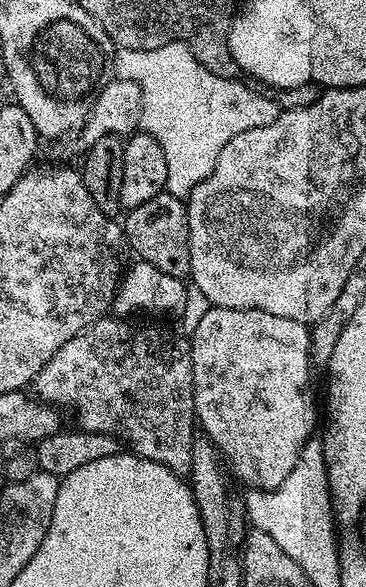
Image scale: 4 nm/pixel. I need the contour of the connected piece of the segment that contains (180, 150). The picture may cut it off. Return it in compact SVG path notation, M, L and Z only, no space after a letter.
M170 42L152 50L118 47L115 51L116 79L135 81L143 93L139 125L165 151L169 168L166 193L186 199L197 184L213 172L221 148L249 128L273 124L281 113L266 93L250 90L243 80L213 76L183 42Z

